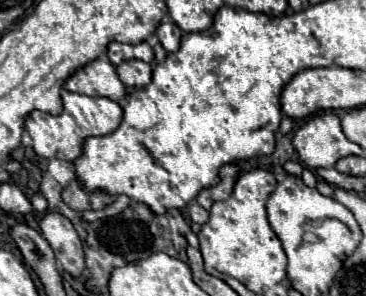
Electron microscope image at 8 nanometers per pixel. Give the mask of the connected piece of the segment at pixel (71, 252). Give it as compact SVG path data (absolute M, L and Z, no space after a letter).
M46 211L40 221L40 231L50 243L56 259L72 277L80 277L84 271L84 249L74 225L60 213Z

